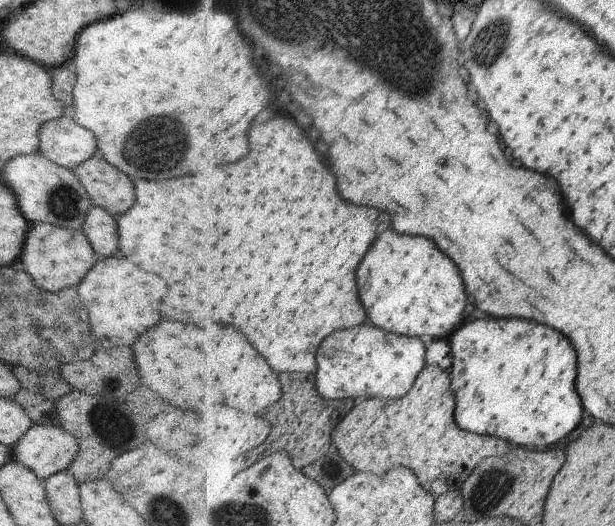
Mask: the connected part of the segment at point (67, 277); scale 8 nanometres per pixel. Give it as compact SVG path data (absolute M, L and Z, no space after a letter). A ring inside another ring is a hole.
M37 223L30 226L18 265L27 270L36 287L52 293L76 288L98 260L98 256L82 230Z

